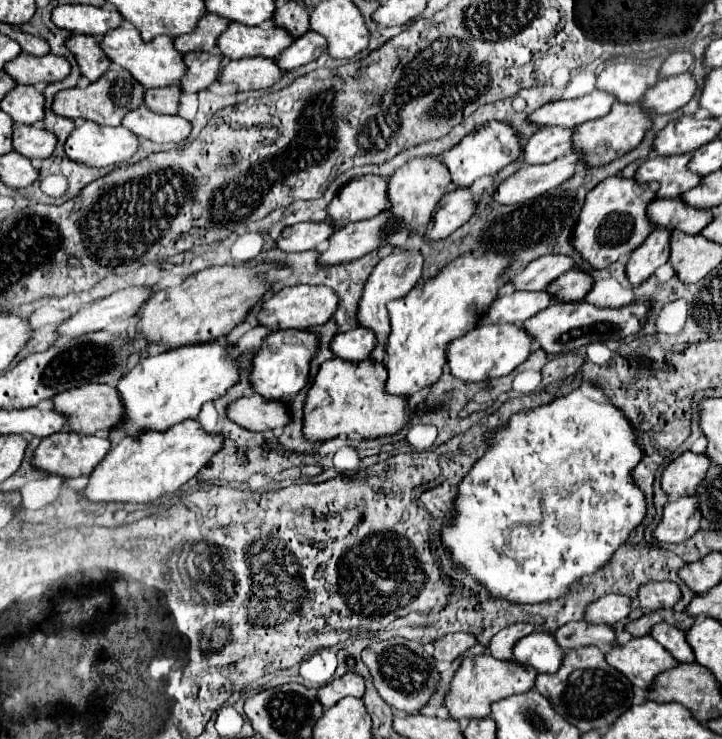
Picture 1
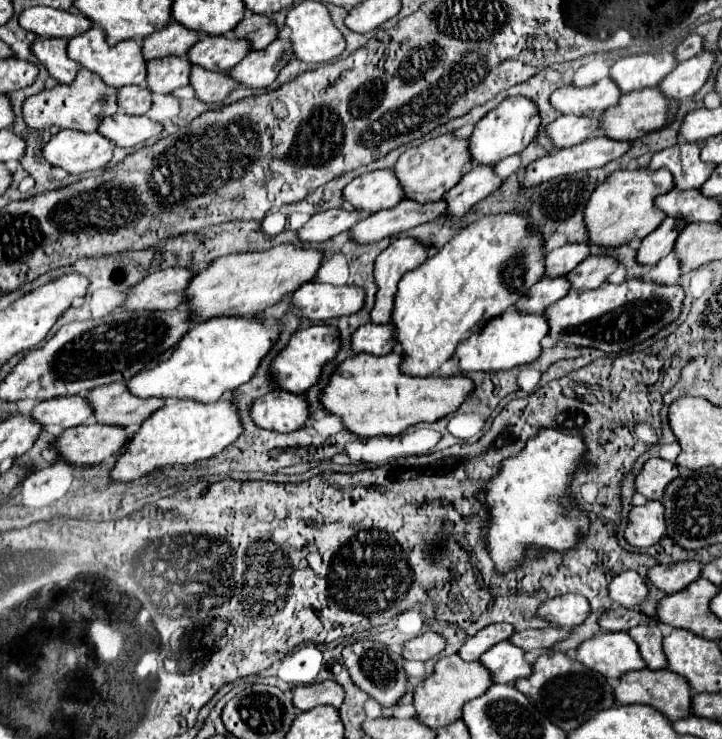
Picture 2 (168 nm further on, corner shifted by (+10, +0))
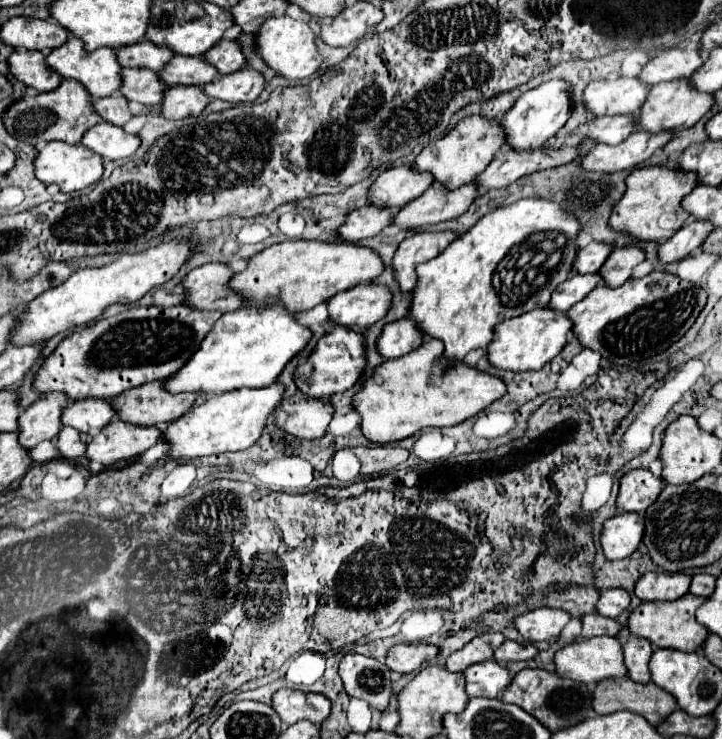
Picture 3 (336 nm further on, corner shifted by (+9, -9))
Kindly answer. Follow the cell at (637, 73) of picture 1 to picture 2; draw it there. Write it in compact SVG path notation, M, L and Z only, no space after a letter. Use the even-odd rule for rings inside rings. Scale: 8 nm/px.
M646 53L621 58L610 68L610 78L622 94L654 88L674 66L674 53Z

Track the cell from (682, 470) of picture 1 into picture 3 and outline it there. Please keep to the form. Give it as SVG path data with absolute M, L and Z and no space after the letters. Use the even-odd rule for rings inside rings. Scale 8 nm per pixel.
M633 469L621 477L621 489L617 497L617 507L621 511L645 513L657 493L661 493L661 477L655 477L649 469Z

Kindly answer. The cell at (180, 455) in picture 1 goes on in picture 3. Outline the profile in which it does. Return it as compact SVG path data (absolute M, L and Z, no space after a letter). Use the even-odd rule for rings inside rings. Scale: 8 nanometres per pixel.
M275 381L273 385L261 389L235 389L209 397L165 429L165 439L171 443L171 457L193 459L251 447L261 437L267 419L275 415L275 409L283 401L283 393L285 385L281 381Z

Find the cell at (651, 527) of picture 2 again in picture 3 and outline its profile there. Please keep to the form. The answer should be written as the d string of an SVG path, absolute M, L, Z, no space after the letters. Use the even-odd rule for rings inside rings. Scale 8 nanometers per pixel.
M619 513L603 523L601 549L607 561L629 557L641 545L641 533L645 531L643 517L637 513Z

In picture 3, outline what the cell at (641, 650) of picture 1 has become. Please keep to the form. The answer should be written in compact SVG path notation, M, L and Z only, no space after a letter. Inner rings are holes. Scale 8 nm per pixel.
M591 637L591 639L575 639L573 643L561 647L555 657L555 673L559 677L581 681L581 683L597 683L605 677L623 677L625 663L623 663L623 647L615 637Z

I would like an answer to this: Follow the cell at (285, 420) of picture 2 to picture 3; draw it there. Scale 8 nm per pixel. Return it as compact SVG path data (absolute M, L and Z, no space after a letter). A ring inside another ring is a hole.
M297 393L277 407L275 423L299 439L321 439L327 433L331 417L333 405L329 401Z

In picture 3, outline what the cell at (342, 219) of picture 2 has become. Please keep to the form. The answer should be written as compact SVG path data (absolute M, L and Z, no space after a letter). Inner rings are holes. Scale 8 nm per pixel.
M365 205L347 215L345 225L339 227L339 235L343 241L357 243L365 237L379 235L385 227L393 223L393 217L395 217L395 211L391 207Z

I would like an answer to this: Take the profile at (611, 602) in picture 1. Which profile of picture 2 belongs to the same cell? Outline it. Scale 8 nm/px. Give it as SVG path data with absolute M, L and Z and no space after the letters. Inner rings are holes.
M564 594L546 600L538 614L560 628L574 628L590 616L590 602L580 594Z

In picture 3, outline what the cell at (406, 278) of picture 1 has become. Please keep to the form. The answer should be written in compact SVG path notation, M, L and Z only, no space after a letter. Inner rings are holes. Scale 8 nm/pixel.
M417 231L405 237L393 257L395 277L399 281L401 291L411 291L417 285L417 273L415 267L419 263L431 261L437 257L451 241L455 241L457 235L453 231Z

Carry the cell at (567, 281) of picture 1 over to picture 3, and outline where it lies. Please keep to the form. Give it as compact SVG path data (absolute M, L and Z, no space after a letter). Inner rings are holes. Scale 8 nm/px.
M627 245L627 247L617 247L611 255L609 261L599 269L603 281L611 287L623 285L629 277L635 265L639 265L645 259L645 249L637 245Z

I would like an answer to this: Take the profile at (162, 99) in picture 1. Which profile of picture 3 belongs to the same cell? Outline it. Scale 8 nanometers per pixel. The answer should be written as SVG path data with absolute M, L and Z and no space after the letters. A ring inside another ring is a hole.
M121 93L103 97L103 99L93 99L91 107L105 123L119 125L119 127L125 125L129 117L133 117L127 107L127 101L125 101L125 97L121 97Z

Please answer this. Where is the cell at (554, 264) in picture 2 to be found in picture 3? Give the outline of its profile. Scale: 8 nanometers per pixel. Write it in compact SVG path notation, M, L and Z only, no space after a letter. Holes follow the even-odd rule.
M589 243L577 253L577 261L573 265L575 271L577 273L597 273L613 249L615 247L607 243Z

